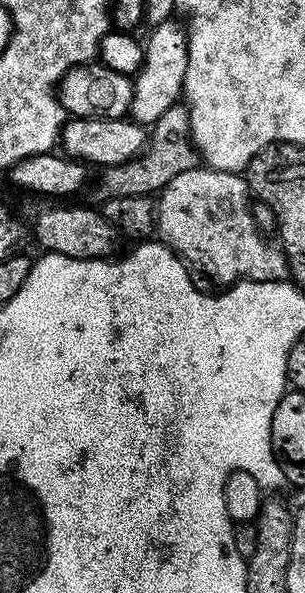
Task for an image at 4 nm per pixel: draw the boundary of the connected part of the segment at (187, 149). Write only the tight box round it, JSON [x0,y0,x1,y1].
[98,102,200,198]

